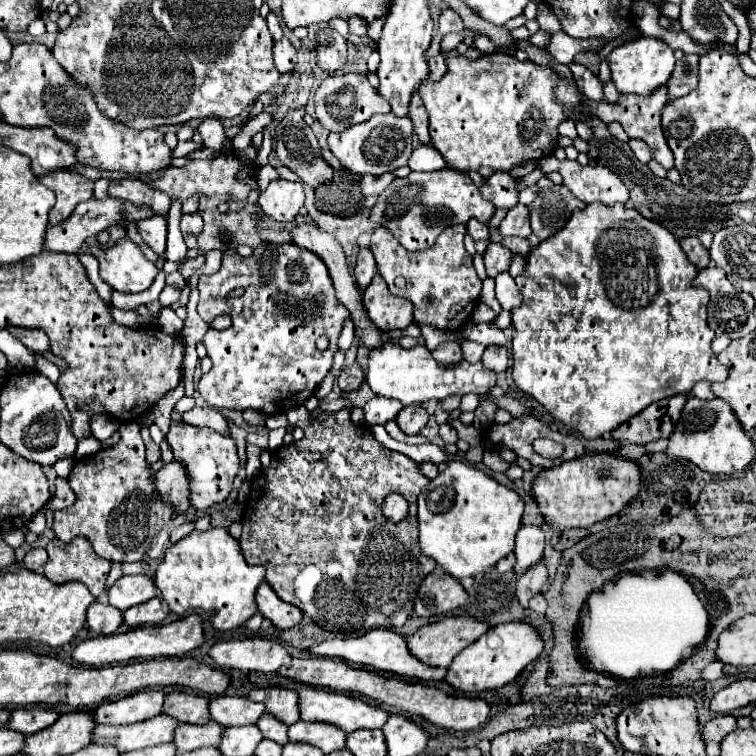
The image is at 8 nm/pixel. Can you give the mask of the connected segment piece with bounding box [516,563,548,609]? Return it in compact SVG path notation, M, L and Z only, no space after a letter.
M538 563L534 567L530 567L524 575L518 577L518 583L516 583L516 597L518 597L518 603L526 609L528 607L528 601L540 593L542 585L546 583L548 579L548 571L544 567L544 563Z

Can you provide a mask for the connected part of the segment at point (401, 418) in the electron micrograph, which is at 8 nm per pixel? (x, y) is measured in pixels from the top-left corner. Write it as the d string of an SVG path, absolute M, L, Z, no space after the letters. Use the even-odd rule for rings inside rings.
M416 405L416 407L404 407L398 417L396 417L398 427L406 433L406 435L418 435L422 427L426 427L428 423L428 413Z

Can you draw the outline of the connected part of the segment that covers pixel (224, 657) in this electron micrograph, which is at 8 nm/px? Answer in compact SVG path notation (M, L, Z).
M268 639L220 641L210 647L208 655L218 667L260 673L274 673L280 667L288 667L292 663L288 651L280 643Z

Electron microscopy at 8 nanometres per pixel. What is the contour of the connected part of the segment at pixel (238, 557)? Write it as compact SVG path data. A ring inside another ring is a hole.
M216 527L208 531L192 531L188 537L166 549L162 563L156 569L156 587L170 611L186 615L202 609L208 615L214 613L212 627L218 631L232 631L258 613L254 593L264 581L266 569L262 565L250 567L240 551L240 545L230 537L228 529Z

